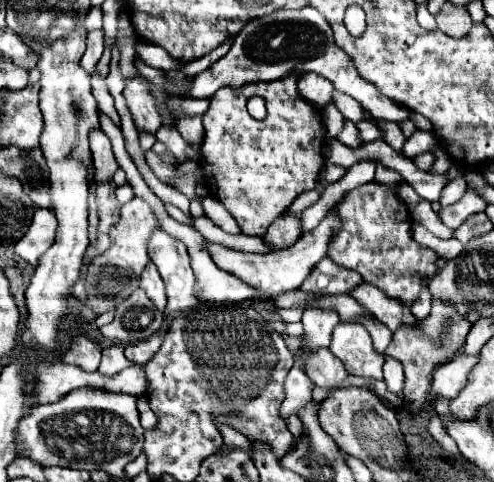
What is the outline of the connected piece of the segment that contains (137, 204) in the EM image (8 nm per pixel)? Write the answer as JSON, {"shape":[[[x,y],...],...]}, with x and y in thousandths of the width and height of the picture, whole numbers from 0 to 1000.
{"shape":[[[273,407],[265,419],[245,427],[241,461],[233,469],[225,469],[225,481],[221,481],[221,494],[225,494],[221,519],[209,531],[188,535],[180,548],[180,560],[176,560],[176,581],[172,581],[176,635],[196,656],[229,643],[237,635],[237,627],[249,622],[249,614],[265,614],[265,606],[281,593],[281,573],[302,544],[298,498],[310,485],[310,477],[318,477],[318,473],[322,473],[318,452],[310,448],[302,423],[289,419],[285,411]]]}

